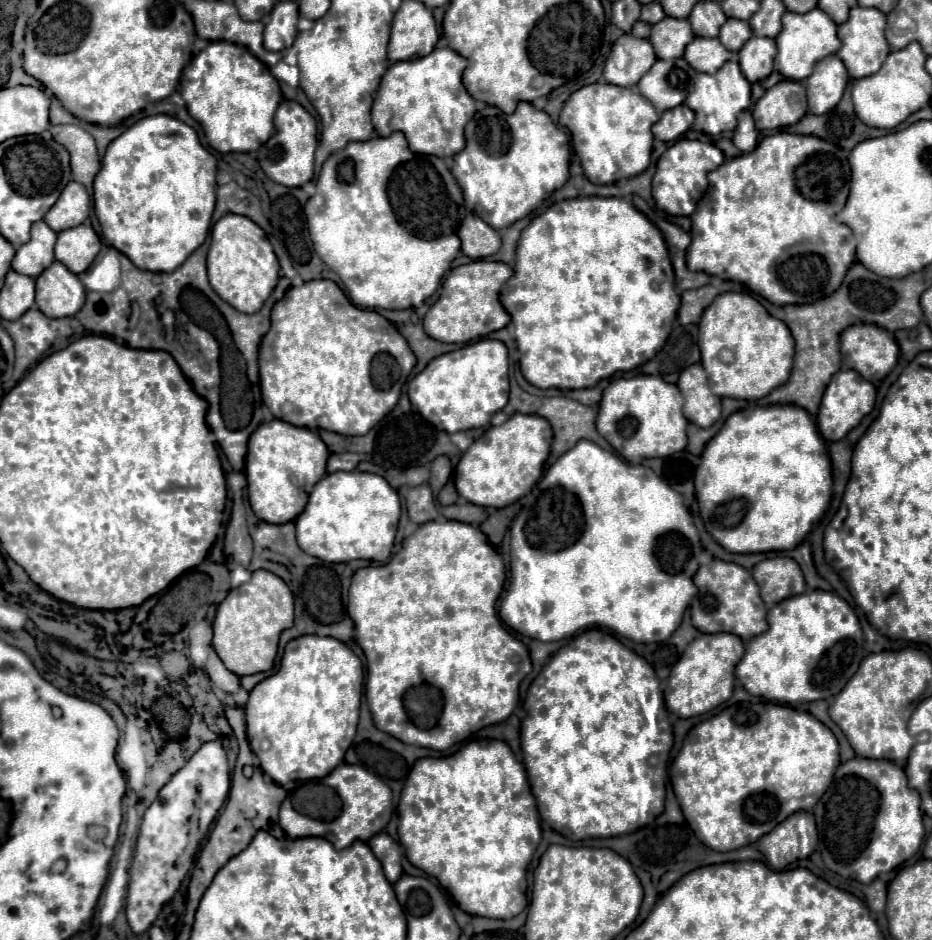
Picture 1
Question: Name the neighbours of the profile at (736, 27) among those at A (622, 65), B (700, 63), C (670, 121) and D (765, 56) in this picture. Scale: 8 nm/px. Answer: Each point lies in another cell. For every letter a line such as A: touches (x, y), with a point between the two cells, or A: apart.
A: apart
B: touches (725, 46)
C: apart
D: touches (743, 43)

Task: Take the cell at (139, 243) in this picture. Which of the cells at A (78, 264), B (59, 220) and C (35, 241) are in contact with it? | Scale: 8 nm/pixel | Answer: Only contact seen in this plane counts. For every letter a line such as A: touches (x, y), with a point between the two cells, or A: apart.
A: touches (100, 236)
B: touches (91, 203)
C: apart

